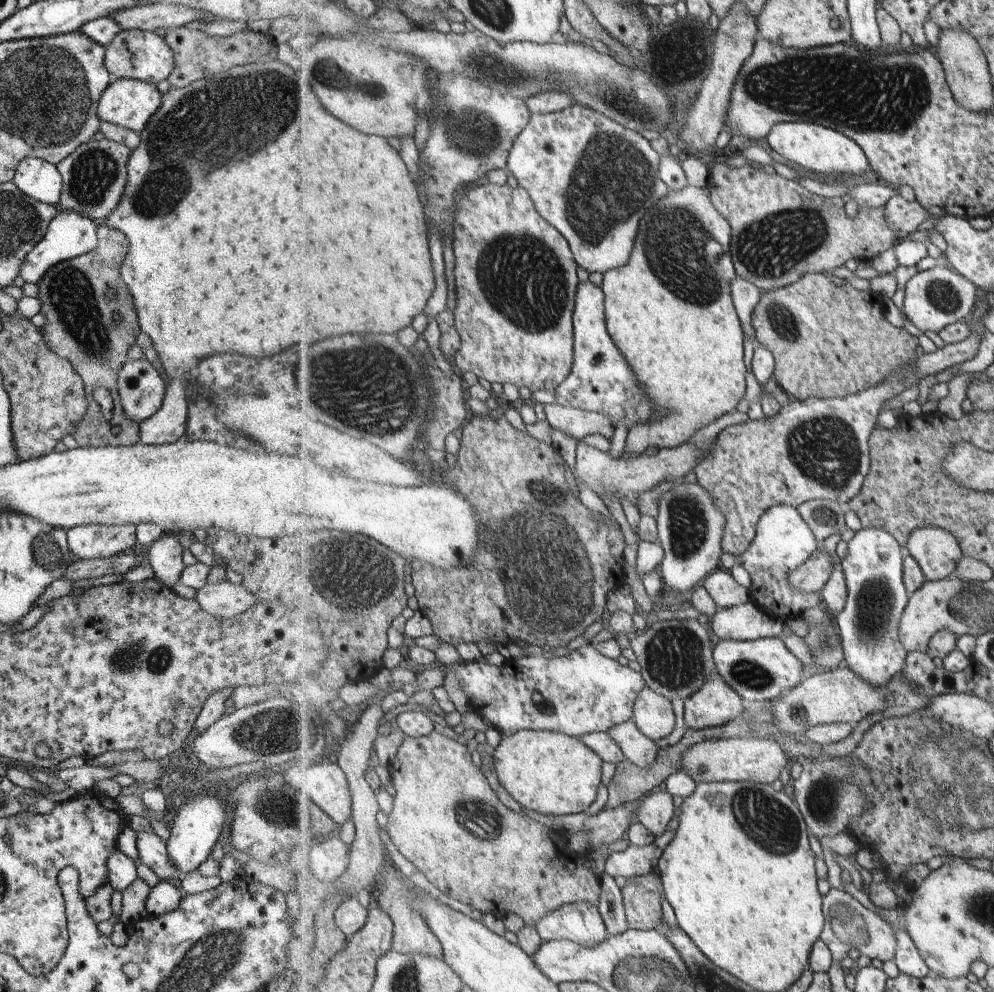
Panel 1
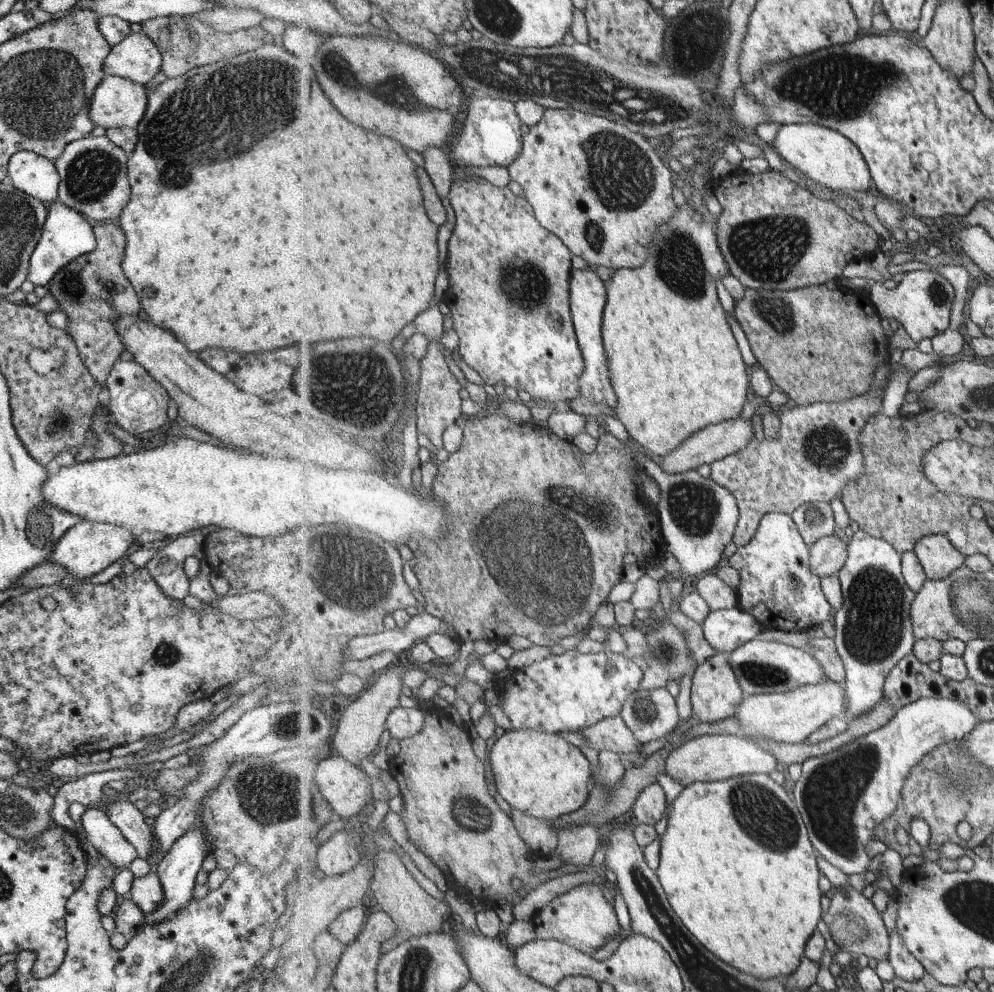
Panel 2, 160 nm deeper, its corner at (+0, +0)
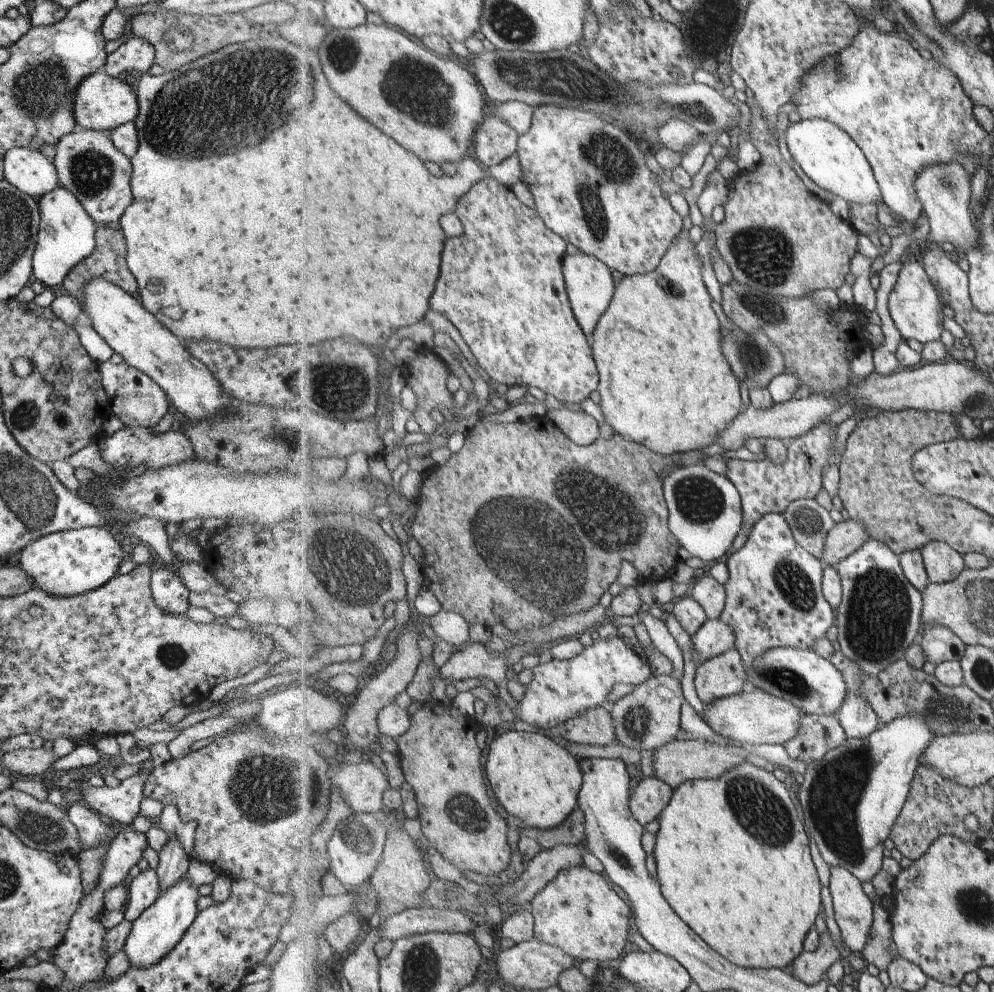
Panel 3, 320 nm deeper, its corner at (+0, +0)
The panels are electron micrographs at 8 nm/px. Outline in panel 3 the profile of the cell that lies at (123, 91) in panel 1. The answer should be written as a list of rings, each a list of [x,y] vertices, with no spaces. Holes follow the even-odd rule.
[[[100,67],[91,76],[79,82],[73,100],[73,118],[80,129],[111,131],[117,126],[133,122],[137,117],[137,100],[134,96],[134,85],[126,79],[108,76]]]

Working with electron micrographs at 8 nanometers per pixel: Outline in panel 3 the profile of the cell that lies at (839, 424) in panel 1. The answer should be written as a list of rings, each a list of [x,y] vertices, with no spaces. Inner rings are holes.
[[[827,420],[807,435],[790,440],[787,454],[788,460],[783,465],[775,465],[771,460],[766,459],[766,456],[762,461],[757,462],[736,459],[731,459],[727,462],[727,477],[737,486],[739,493],[742,494],[742,508],[744,511],[744,524],[742,529],[748,532],[748,536],[754,529],[754,525],[768,513],[785,514],[787,508],[797,500],[817,498],[821,486],[824,486],[822,472],[826,471],[827,467],[830,467],[830,460],[834,458],[832,456],[832,450],[834,449],[837,428],[835,426],[831,430]]]

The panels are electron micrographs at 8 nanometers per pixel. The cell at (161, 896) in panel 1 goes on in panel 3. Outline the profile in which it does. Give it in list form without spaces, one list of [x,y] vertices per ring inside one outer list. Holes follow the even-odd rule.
[[[153,869],[142,870],[129,884],[124,908],[124,919],[133,922],[161,894]]]

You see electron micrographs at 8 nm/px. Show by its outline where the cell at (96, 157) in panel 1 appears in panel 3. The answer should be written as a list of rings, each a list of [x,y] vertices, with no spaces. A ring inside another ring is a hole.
[[[75,129],[61,136],[54,145],[53,167],[58,185],[71,192],[85,213],[97,225],[116,226],[123,212],[131,205],[129,187],[131,164],[120,154],[103,131]]]

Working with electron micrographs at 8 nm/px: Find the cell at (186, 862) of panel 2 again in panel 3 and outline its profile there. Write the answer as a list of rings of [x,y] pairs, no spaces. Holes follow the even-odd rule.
[[[185,875],[161,893],[151,906],[148,906],[133,922],[127,933],[122,951],[128,960],[128,964],[136,969],[143,969],[157,964],[162,958],[175,948],[178,941],[184,935],[187,927],[195,918],[196,900],[199,896],[197,889],[189,885]]]

